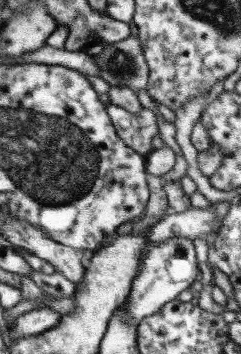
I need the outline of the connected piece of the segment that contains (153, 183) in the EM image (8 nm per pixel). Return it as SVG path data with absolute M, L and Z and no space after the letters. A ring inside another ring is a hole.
M146 169L146 181L149 189L149 199L147 202L146 215L134 223L132 231L139 233L146 229L147 226L156 224L160 217L168 210L167 205L169 199L163 191L163 178L157 175L152 175Z

